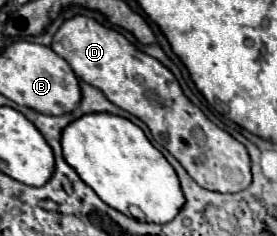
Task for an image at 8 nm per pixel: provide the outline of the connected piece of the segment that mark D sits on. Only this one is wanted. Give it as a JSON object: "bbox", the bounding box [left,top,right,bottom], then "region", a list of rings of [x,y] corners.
{"bbox":[51,16,251,194],"region":[[[75,16],[73,20],[63,22],[53,36],[51,48],[69,62],[73,72],[85,84],[99,88],[115,106],[143,120],[153,138],[181,162],[199,186],[221,194],[233,194],[251,184],[251,160],[247,148],[195,108],[183,96],[175,76],[159,60],[139,52],[123,34],[101,26],[93,18]]]}

